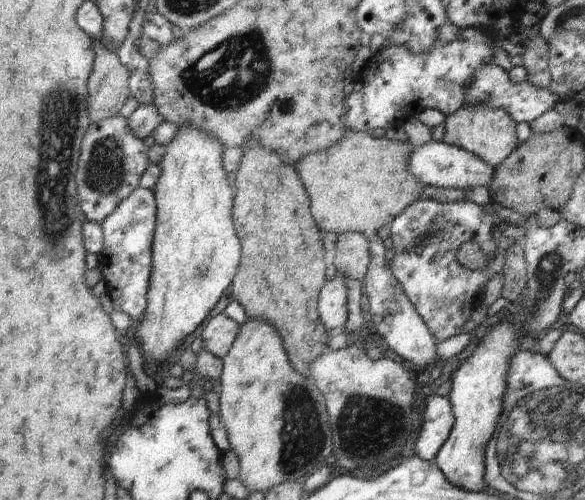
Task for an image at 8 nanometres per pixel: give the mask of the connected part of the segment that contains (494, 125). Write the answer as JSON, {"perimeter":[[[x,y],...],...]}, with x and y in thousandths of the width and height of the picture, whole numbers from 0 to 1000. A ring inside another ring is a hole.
{"perimeter":[[[800,206],[779,226],[761,232],[761,266],[754,284],[788,294],[846,336],[865,314],[884,306],[882,248],[862,218],[838,218],[831,210]]]}

